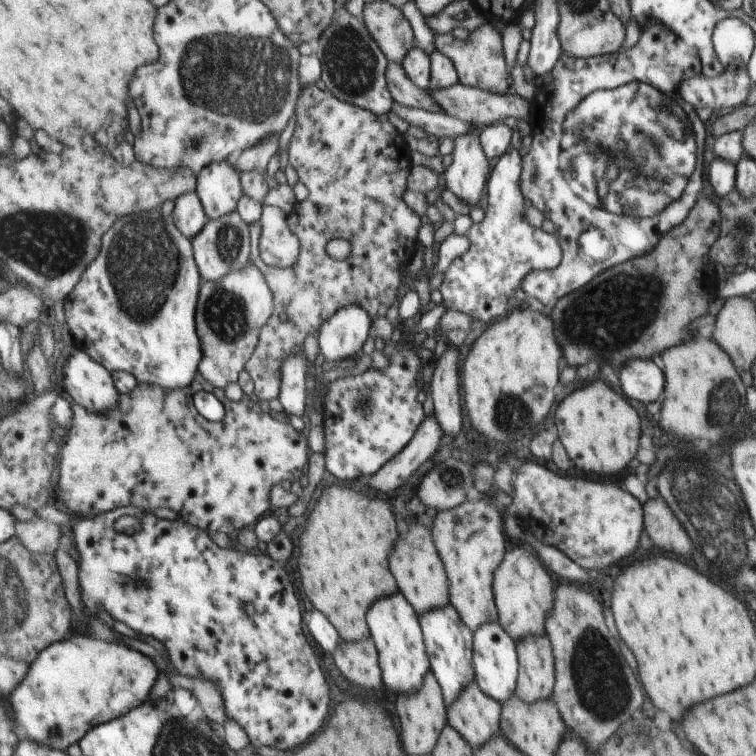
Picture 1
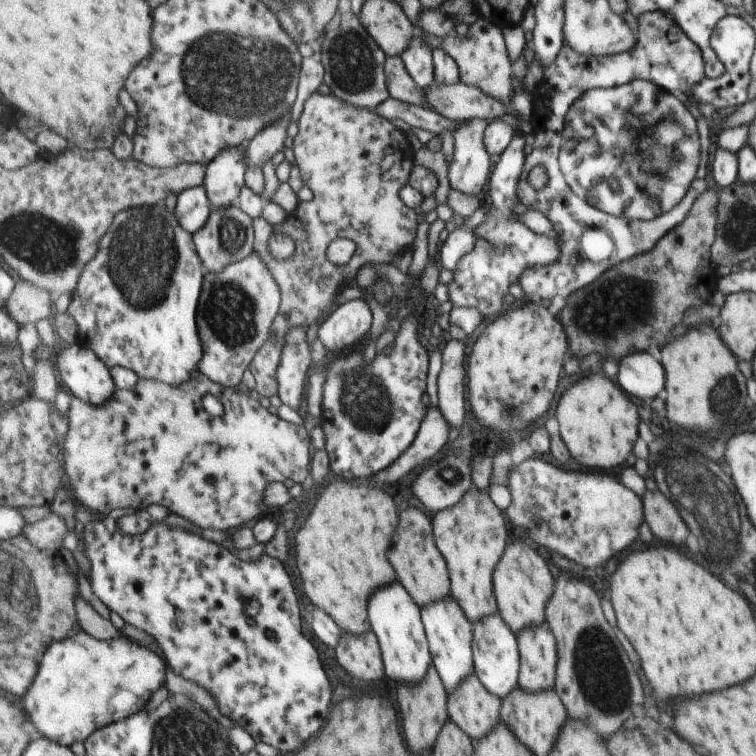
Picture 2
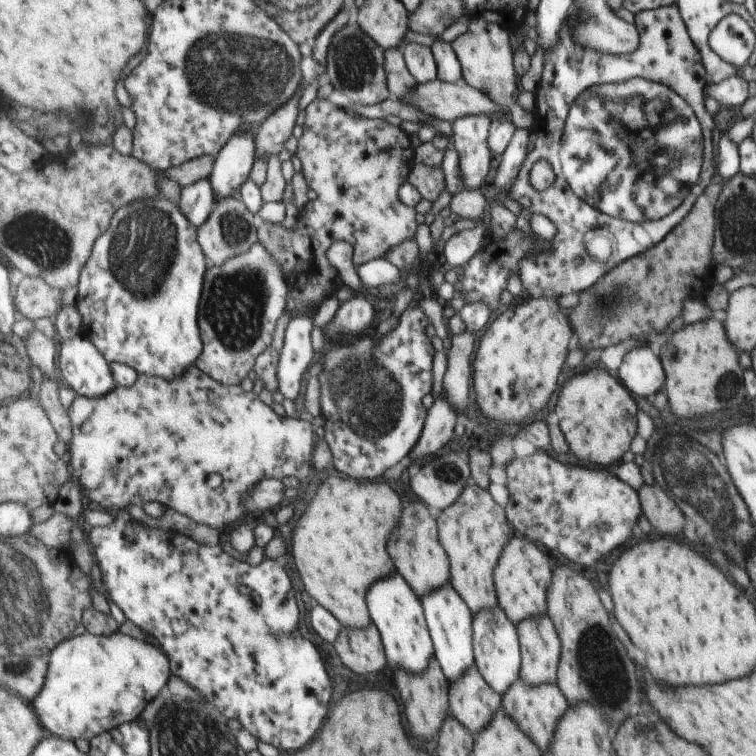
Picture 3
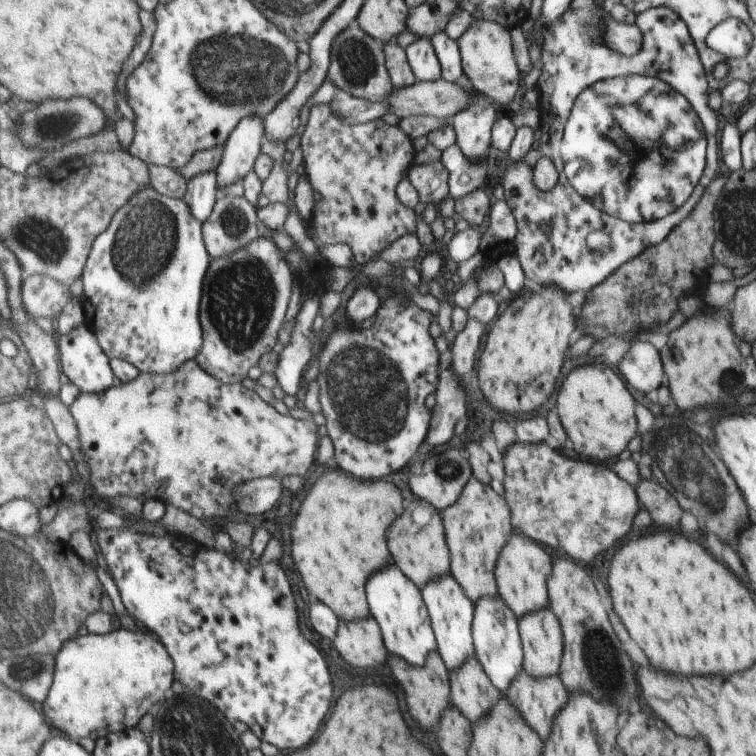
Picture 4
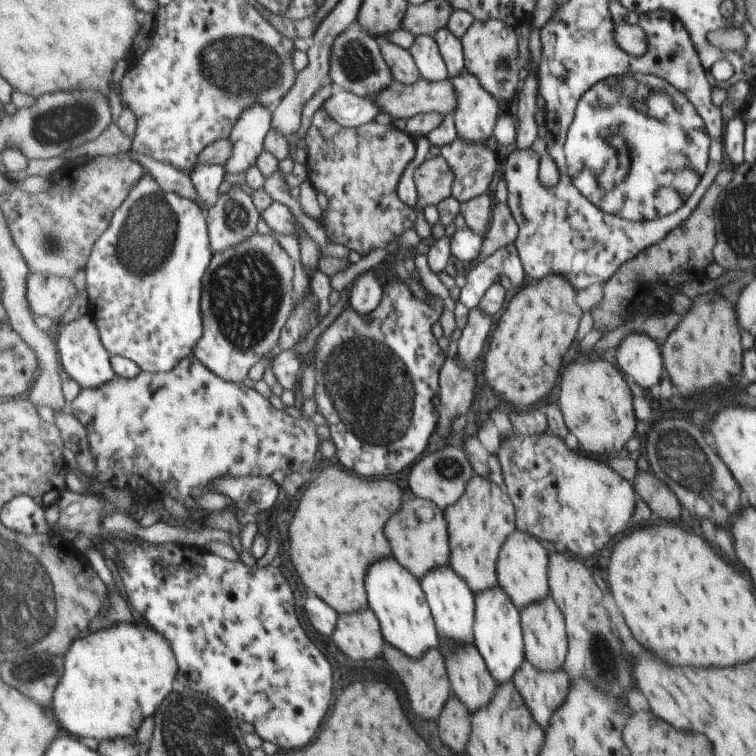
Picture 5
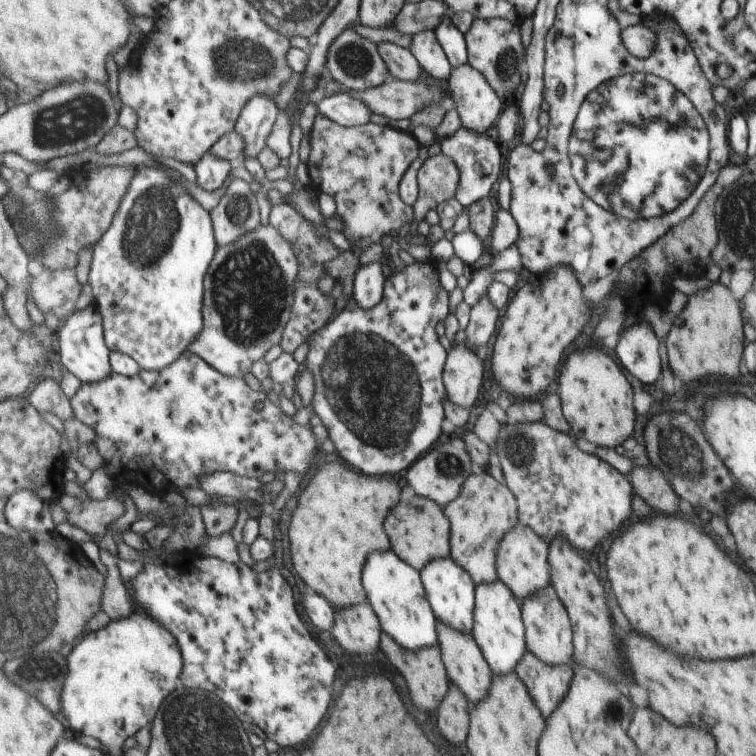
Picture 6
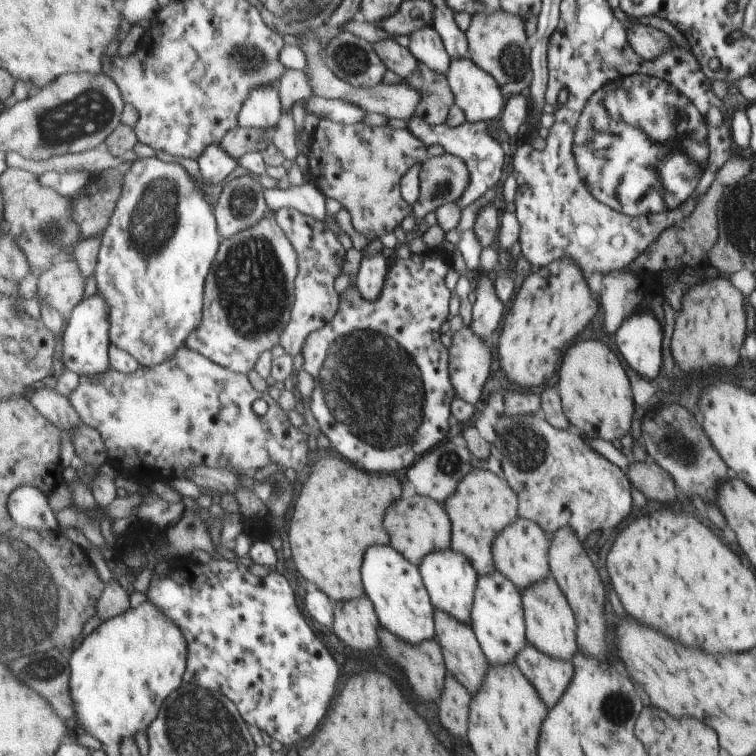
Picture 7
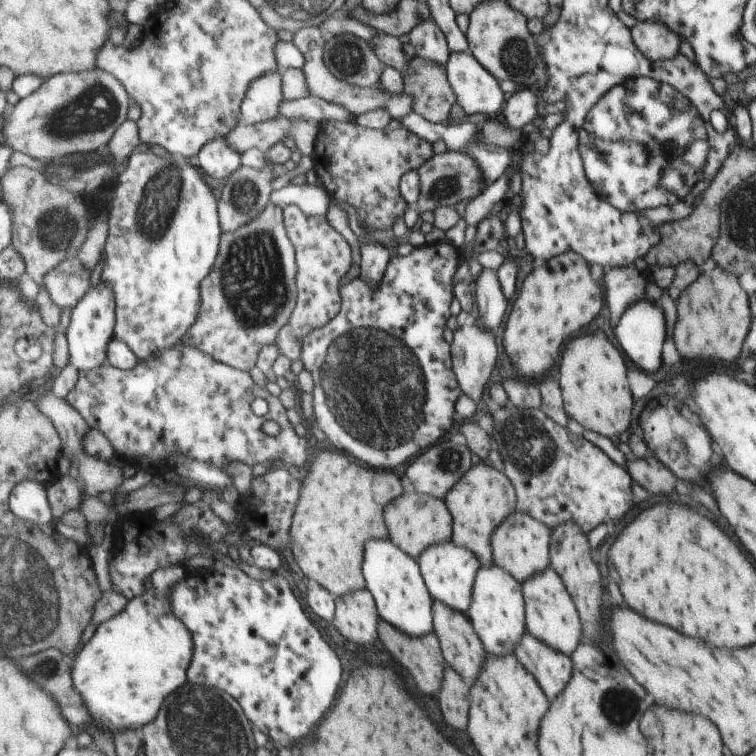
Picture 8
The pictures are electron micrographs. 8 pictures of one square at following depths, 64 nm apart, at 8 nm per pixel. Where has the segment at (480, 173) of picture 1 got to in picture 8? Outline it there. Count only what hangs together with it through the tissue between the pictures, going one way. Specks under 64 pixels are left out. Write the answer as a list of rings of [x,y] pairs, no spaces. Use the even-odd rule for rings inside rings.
[[[449,52],[444,68],[456,103],[466,115],[483,114],[494,118],[500,113],[506,95],[500,90],[499,82],[471,54]]]

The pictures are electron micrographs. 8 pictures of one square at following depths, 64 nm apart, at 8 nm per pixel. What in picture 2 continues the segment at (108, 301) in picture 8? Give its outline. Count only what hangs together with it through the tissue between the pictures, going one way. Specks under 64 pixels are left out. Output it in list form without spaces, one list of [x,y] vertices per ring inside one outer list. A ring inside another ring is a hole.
[[[79,339],[73,345],[59,349],[61,354],[57,360],[61,379],[71,394],[81,401],[92,403],[94,406],[104,406],[114,400],[117,392],[110,369],[95,355],[93,350],[85,347]]]

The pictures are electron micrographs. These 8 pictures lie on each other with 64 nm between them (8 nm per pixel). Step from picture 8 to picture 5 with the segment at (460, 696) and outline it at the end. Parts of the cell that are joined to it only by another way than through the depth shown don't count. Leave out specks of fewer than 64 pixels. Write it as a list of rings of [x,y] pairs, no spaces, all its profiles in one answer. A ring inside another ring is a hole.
[[[454,696],[449,698],[443,710],[445,714],[441,714],[437,722],[437,736],[453,754],[461,754],[469,739],[471,714]]]

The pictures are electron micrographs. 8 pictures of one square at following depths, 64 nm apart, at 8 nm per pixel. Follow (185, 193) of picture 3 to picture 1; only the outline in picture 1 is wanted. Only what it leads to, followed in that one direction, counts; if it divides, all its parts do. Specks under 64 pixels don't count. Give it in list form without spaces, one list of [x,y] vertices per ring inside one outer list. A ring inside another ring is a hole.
[[[196,190],[183,194],[177,201],[172,217],[177,229],[191,242],[203,231],[209,218]]]

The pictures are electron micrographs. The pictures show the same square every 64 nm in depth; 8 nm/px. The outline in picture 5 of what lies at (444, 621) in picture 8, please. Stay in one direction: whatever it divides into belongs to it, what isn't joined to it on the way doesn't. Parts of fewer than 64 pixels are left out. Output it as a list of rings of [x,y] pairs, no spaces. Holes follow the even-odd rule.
[[[440,640],[439,648],[444,651],[454,698],[465,706],[469,714],[485,709],[493,698],[497,685],[488,674],[484,660],[473,646],[465,646],[465,649],[453,651],[450,643]]]

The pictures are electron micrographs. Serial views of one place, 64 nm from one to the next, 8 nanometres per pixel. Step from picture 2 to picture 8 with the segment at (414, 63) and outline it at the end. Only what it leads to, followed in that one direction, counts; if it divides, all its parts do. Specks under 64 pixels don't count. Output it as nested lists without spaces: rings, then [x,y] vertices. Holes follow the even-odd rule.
[[[431,20],[415,26],[407,36],[408,44],[413,48],[415,56],[423,58],[433,65],[445,66],[449,50],[443,34]]]

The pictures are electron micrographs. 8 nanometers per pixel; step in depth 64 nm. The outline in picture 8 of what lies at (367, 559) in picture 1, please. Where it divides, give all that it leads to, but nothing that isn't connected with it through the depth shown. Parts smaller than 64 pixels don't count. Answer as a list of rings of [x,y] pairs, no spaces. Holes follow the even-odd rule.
[[[319,450],[314,454],[309,476],[302,482],[300,501],[292,518],[291,546],[294,560],[311,583],[319,583],[336,598],[361,590],[362,546],[369,538],[388,536],[383,508],[401,494],[395,472],[365,468],[347,454]]]

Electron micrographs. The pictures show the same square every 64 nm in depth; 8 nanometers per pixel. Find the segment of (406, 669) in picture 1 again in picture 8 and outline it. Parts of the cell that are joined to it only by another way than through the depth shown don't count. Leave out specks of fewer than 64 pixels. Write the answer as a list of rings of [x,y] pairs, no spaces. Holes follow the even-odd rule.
[[[389,536],[383,539],[369,538],[365,546],[364,586],[375,600],[379,620],[385,620],[395,630],[419,638],[432,632],[432,598],[425,588],[417,561],[395,546]]]

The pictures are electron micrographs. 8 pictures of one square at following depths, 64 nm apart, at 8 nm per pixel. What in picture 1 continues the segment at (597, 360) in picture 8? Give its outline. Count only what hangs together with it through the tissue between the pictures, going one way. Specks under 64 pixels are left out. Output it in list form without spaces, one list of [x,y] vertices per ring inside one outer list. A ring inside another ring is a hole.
[[[602,377],[563,398],[553,414],[551,428],[555,428],[559,443],[576,468],[589,476],[605,476],[609,480],[611,476],[621,474],[631,462],[637,452],[641,432],[637,412],[625,402],[623,396],[605,386]]]

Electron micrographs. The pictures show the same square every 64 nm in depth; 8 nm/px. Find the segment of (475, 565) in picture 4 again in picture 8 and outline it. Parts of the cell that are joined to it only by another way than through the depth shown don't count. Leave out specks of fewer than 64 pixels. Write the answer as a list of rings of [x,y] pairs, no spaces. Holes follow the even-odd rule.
[[[479,460],[477,466],[471,466],[467,473],[457,480],[443,500],[452,518],[451,542],[475,554],[477,562],[481,562],[481,568],[491,566],[491,532],[501,524],[503,518],[513,513],[513,508],[516,508],[515,494],[508,477]]]

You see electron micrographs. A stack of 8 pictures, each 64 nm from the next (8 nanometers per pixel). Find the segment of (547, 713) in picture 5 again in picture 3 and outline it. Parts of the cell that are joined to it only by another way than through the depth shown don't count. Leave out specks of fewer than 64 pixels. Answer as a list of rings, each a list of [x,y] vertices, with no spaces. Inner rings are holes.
[[[517,678],[512,686],[509,686],[507,692],[501,695],[500,708],[505,710],[505,714],[517,724],[517,728],[539,748],[539,752],[545,752],[545,748],[549,746],[555,730],[555,724],[563,712],[567,710],[567,700],[563,698],[563,694],[559,692],[556,682],[549,684],[525,684],[523,680]]]

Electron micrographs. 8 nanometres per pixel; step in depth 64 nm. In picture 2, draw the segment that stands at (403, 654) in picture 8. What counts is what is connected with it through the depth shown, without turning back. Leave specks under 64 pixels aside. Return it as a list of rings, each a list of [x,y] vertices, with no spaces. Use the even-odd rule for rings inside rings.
[[[429,667],[429,678],[425,678],[425,682],[417,685],[397,686],[397,710],[401,714],[401,728],[405,730],[405,742],[409,742],[409,750],[413,750],[413,754],[433,746],[435,736],[439,732],[439,728],[445,726],[448,714],[445,714],[445,690],[440,682],[439,676],[436,674],[435,667]]]

